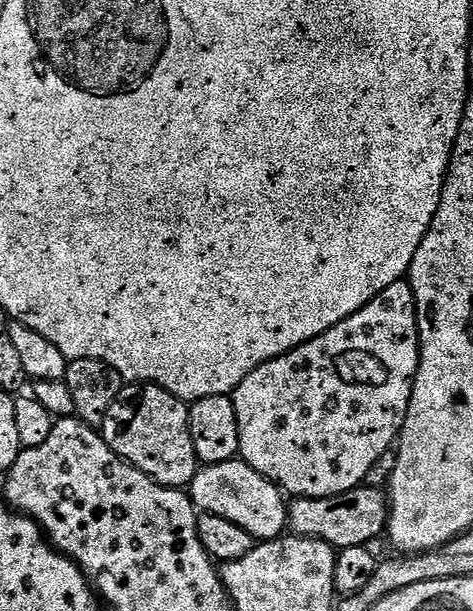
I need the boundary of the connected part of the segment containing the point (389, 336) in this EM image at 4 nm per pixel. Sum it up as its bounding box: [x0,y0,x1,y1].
[231,281,421,499]

